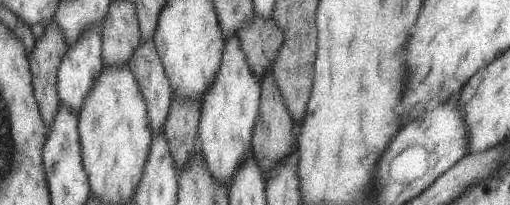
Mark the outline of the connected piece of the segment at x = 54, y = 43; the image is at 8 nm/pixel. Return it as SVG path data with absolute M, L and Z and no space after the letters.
M51 20L43 28L43 36L39 40L35 39L35 46L26 56L32 78L33 96L46 128L53 124L55 112L59 108L55 72L65 50L67 50L65 38L55 20Z

